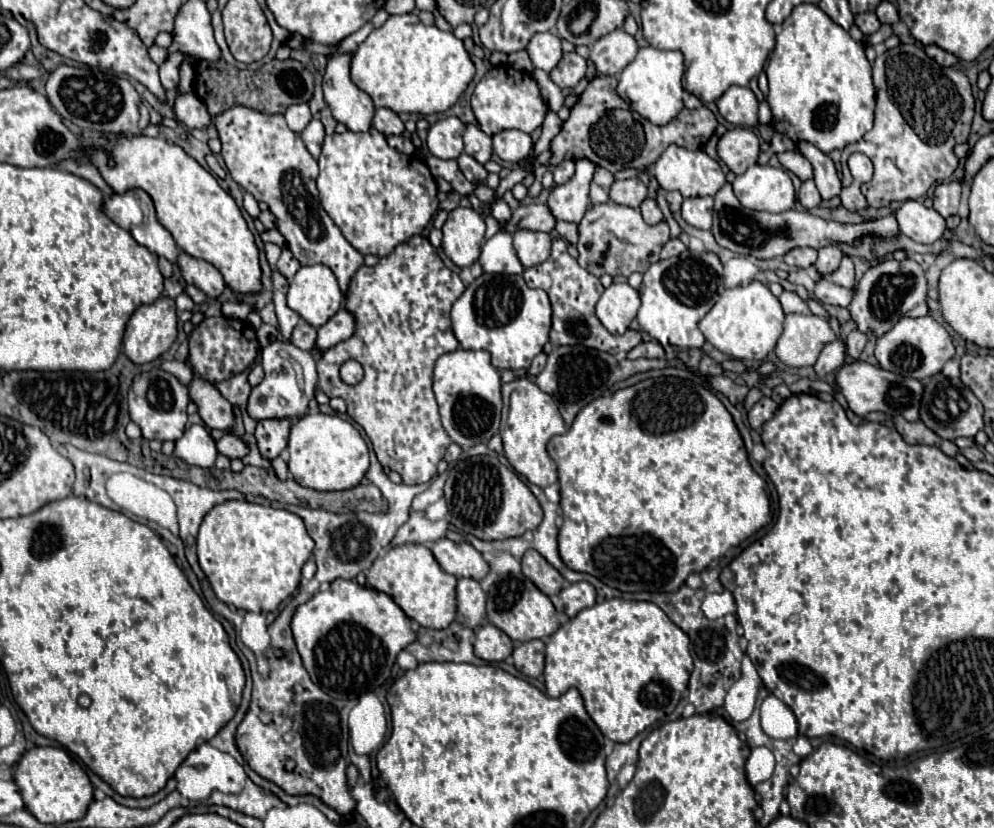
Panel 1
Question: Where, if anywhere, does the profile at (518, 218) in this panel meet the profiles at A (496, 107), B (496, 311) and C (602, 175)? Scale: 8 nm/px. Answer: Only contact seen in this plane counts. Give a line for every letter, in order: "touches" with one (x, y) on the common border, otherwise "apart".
A: apart
B: apart
C: apart

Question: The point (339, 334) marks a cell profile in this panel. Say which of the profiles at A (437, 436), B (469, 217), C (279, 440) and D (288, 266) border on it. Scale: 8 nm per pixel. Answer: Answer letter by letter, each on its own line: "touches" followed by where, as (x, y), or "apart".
A: touches (349, 336)
B: apart
C: apart
D: apart

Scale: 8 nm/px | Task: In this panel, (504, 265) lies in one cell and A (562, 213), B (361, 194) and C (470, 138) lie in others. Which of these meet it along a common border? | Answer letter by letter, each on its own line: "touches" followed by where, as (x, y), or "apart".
A: apart
B: apart
C: apart

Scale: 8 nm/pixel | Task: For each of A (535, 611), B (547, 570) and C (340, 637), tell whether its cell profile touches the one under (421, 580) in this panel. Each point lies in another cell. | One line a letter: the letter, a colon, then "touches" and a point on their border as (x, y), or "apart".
A: apart
B: apart
C: touches (392, 598)

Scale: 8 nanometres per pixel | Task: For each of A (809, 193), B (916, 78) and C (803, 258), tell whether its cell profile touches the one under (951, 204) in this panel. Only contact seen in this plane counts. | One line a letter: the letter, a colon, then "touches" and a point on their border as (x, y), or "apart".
A: apart
B: touches (939, 182)
C: apart

